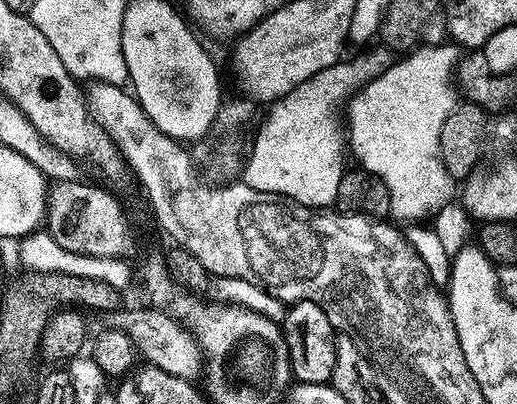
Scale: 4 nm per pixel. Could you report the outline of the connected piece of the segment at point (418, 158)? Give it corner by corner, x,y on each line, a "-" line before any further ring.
446,42
447,44
431,44
428,48
424,46
416,47
414,50
408,51
404,60
399,60
396,64
391,64
384,70
380,76
372,75
370,79
366,81
358,89
359,93
351,100
351,105
347,108
347,124
345,120
345,136
349,141
349,148
355,151
355,156
360,165
366,171
374,173
375,176
382,177
387,189
389,190
389,198
391,199
391,212
394,215
399,216
415,216
411,218
423,218
419,216
430,217
432,214
439,211
440,205
448,199
447,190
449,186
452,187
453,181
451,175
447,173
447,165
445,163
445,156
439,153
439,143
443,140
443,124
448,121
449,112
447,108
453,107
457,102
457,96
455,96
455,80
457,81
457,65
460,63
461,48
458,43

